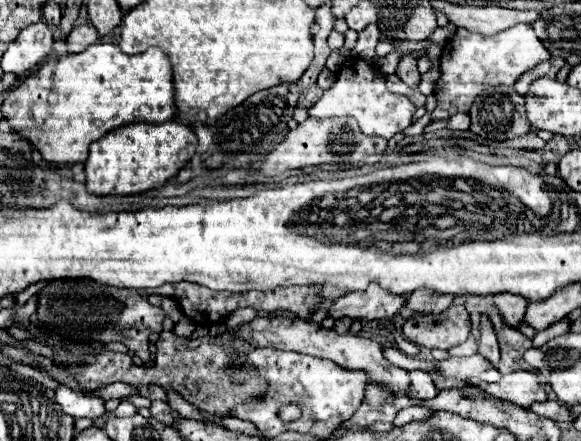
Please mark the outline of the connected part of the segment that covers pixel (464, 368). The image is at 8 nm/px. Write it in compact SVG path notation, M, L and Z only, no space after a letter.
M474 354L470 358L448 358L440 362L438 374L446 378L458 378L468 384L478 384L478 382L500 382L502 374L494 364L490 364L484 356Z

